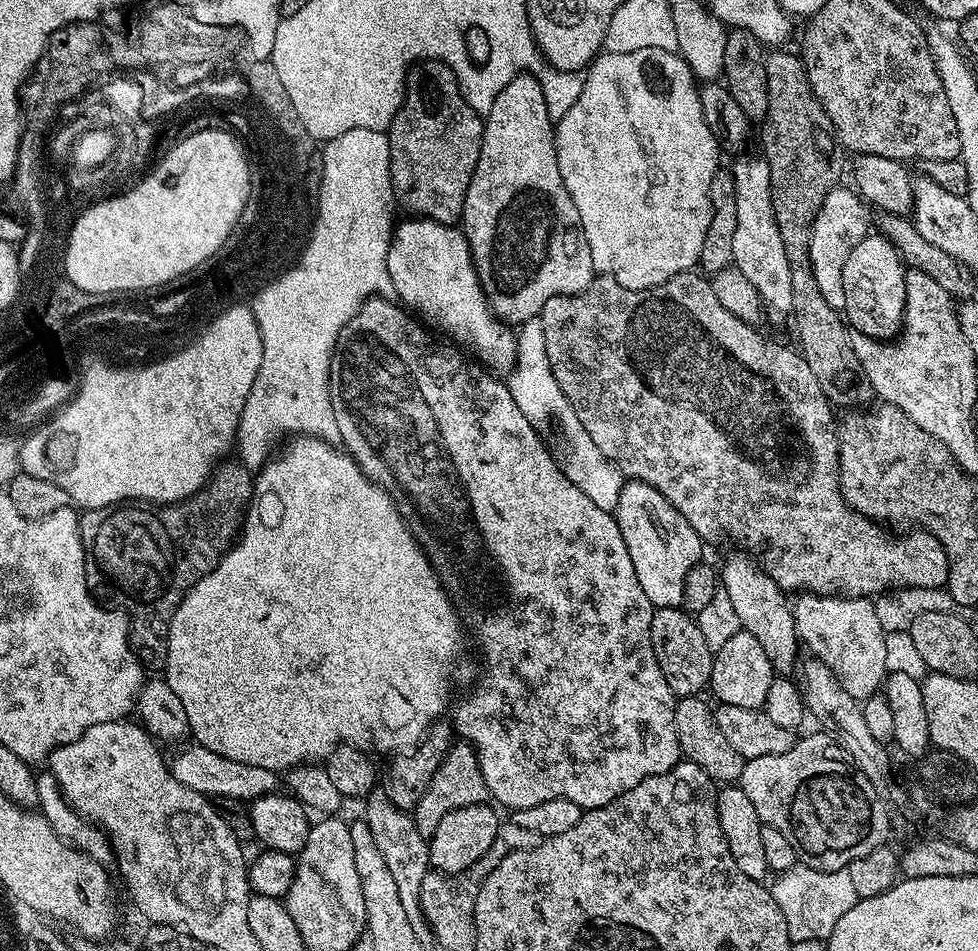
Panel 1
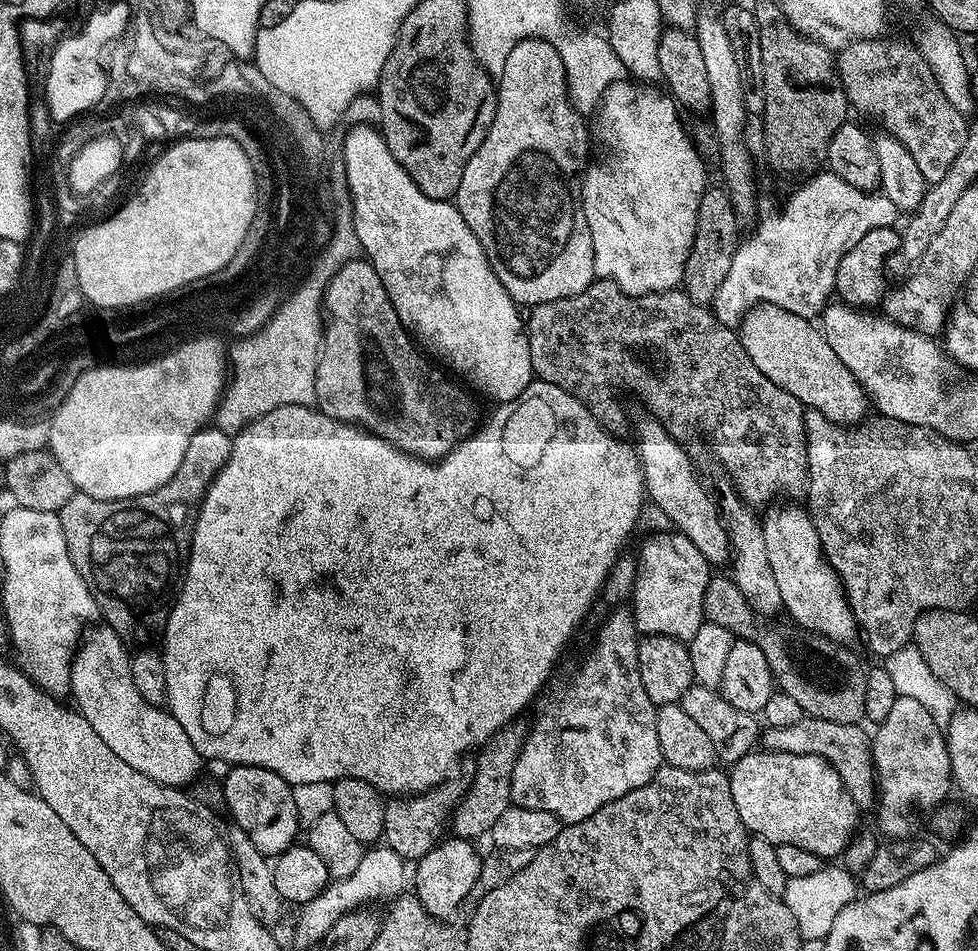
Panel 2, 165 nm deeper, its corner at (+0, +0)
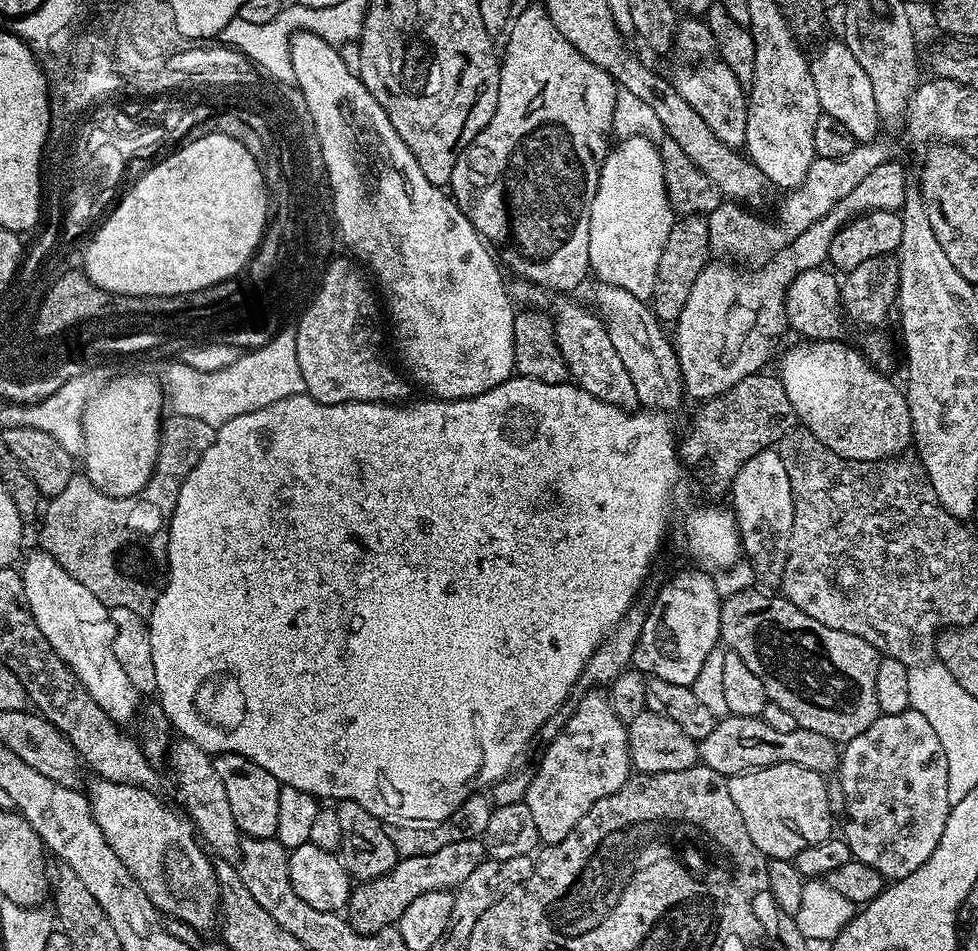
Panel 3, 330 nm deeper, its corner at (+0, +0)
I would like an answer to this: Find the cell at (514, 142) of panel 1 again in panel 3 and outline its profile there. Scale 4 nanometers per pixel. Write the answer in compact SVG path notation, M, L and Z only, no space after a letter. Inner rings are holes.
M535 2L529 8L524 8L521 12L519 9L515 13L504 42L504 52L502 48L502 59L500 60L498 102L494 110L494 118L490 118L490 122L486 122L484 129L462 150L458 162L454 162L450 195L462 210L462 214L466 214L466 218L476 227L477 232L498 253L503 267L509 273L511 273L510 271L513 272L511 274L513 277L526 280L533 286L541 284L544 288L553 288L553 293L556 294L572 294L575 293L572 291L587 276L590 276L592 267L590 262L590 206L594 202L594 194L598 190L600 167L604 165L604 159L606 159L610 151L608 136L611 137L613 135L612 119L614 118L614 102L616 101L618 85L611 74L598 66L594 66L594 62L584 58L555 29L554 23L548 17L547 10L539 3Z

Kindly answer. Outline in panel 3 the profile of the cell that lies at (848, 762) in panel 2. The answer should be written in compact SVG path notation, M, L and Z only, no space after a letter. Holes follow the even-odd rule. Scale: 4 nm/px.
M727 715L717 719L714 730L699 741L698 756L710 770L718 770L723 776L741 776L754 768L765 768L775 764L793 764L806 766L821 774L832 774L840 764L840 752L837 741L825 738L823 734L814 734L814 730L795 728L781 733L774 730L759 716Z

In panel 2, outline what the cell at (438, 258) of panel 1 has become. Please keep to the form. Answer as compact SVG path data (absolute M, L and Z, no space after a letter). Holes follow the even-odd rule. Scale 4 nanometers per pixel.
M360 124L357 128L352 128L348 133L343 134L342 141L348 145L348 176L352 179L352 192L356 192L356 237L361 242L363 255L372 263L374 270L378 270L378 278L382 278L382 282L386 286L386 294L390 294L390 302L394 306L400 321L437 361L445 360L457 372L455 375L465 385L473 384L482 395L489 396L492 402L505 404L514 398L518 398L518 394L522 394L522 390L526 390L526 386L532 383L534 379L526 324L522 319L522 312L516 301L512 299L512 296L506 290L506 286L502 286L502 282L498 282L498 274L494 274L494 270L490 266L490 262L486 258L474 230L470 230L470 226L466 226L466 222L457 210L455 203L426 198L426 194L422 194L422 190L418 190L414 178L410 178L410 174L406 174L406 170L402 170L398 158L394 158L394 154L390 154L390 146L386 146L384 135L380 133L379 127L372 125L371 128L368 124Z

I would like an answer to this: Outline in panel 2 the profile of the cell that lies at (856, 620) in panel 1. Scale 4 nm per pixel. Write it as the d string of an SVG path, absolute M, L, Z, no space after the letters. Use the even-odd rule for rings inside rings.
M780 502L763 513L764 537L766 538L766 555L770 558L770 570L774 570L774 578L778 582L778 590L782 593L783 611L789 612L791 619L799 627L808 628L812 632L822 634L837 644L851 645L852 639L857 639L856 616L852 607L848 605L848 597L844 595L844 588L837 578L835 570L828 565L824 557L824 547L820 544L818 532L812 524L812 517L796 502Z

